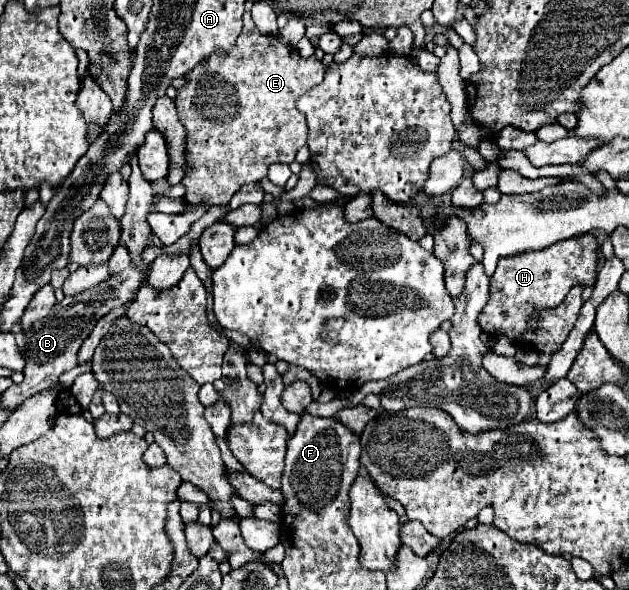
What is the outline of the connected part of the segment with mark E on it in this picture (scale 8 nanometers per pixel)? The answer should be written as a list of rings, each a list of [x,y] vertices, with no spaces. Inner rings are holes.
[[[243,29],[237,43],[229,53],[211,53],[207,61],[201,61],[191,73],[185,75],[185,85],[177,89],[179,121],[187,129],[185,137],[185,201],[193,205],[227,205],[233,193],[247,185],[259,183],[267,177],[267,169],[273,163],[291,163],[295,153],[307,141],[307,125],[303,113],[295,107],[295,101],[307,93],[307,89],[323,81],[325,67],[317,57],[301,57],[291,45],[283,45],[275,35],[263,35],[257,29]]]

